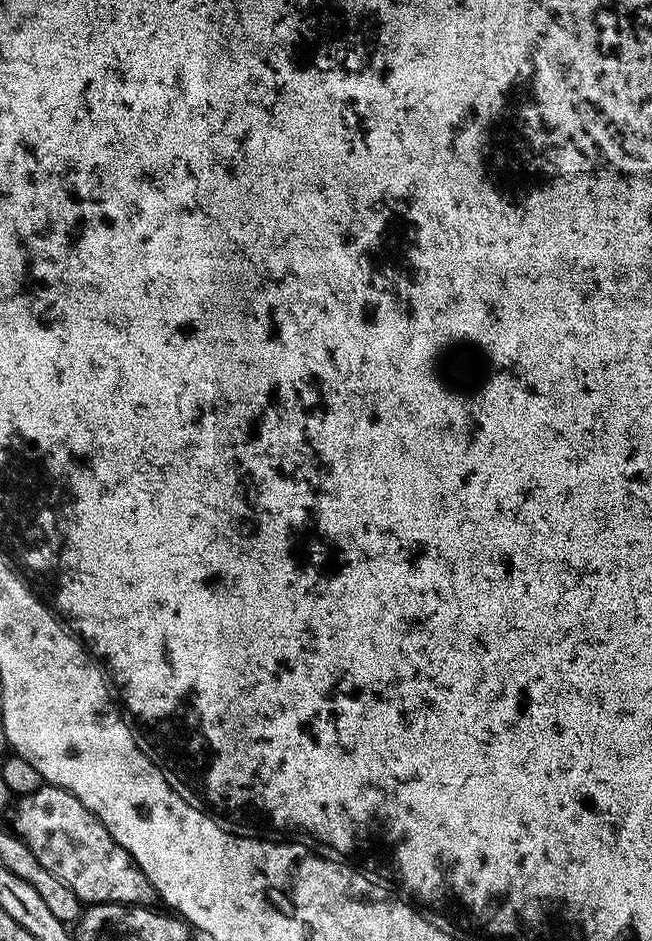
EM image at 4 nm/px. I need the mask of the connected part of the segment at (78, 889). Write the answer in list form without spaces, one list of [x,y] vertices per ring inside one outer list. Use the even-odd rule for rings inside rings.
[[[45,784],[44,787],[34,790],[34,794],[19,797],[16,808],[16,817],[13,818],[11,827],[15,835],[34,850],[34,858],[50,870],[50,874],[55,874],[74,890],[74,894],[85,905],[93,904],[130,904],[133,906],[148,906],[153,903],[154,893],[152,883],[142,874],[142,870],[134,862],[134,858],[102,826],[102,822],[74,794],[66,790],[56,788],[52,784]]]

